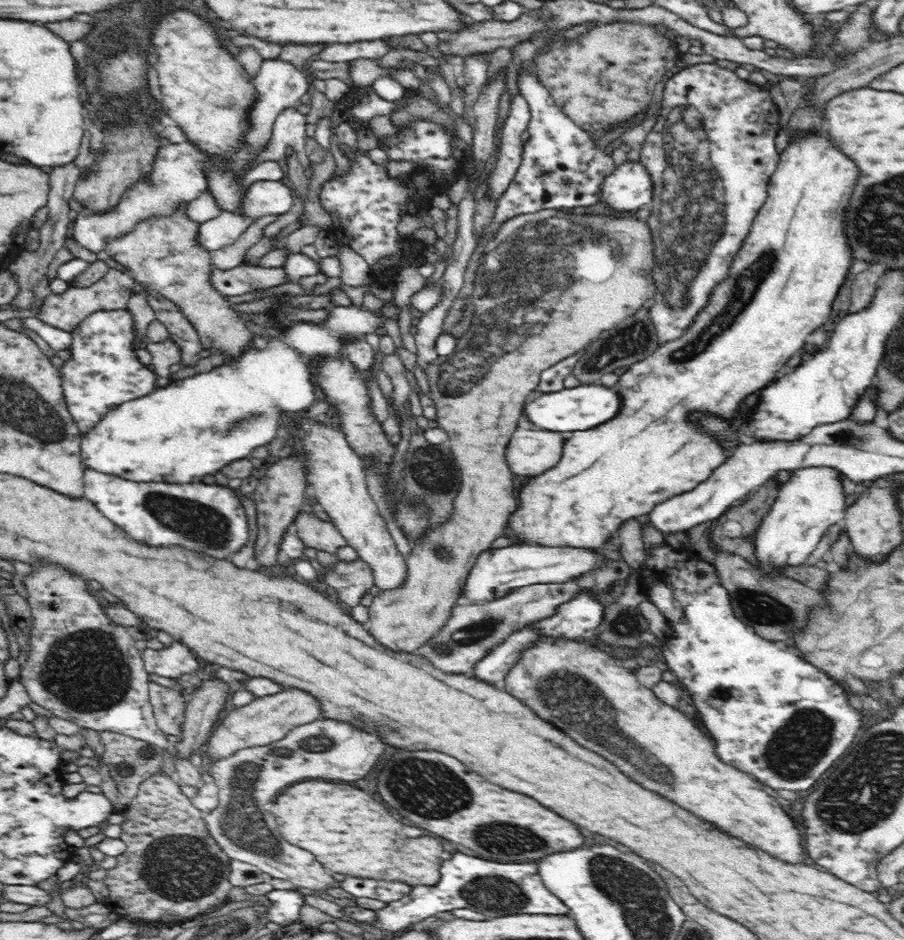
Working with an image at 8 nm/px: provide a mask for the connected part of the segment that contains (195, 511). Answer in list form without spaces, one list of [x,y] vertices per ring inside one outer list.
[[[84,470],[84,496],[94,500],[94,506],[116,526],[120,526],[130,538],[136,542],[144,542],[148,546],[184,546],[194,552],[204,552],[212,558],[228,558],[246,546],[250,530],[248,516],[235,489],[218,484],[194,482],[188,486],[176,486],[166,482],[132,482],[113,475],[104,475],[96,470]]]

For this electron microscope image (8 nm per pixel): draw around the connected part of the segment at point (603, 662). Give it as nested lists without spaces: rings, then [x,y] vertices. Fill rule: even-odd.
[[[544,637],[538,639],[528,650],[521,652],[518,662],[510,669],[502,686],[514,698],[532,708],[540,718],[552,722],[556,728],[568,728],[568,736],[586,746],[588,750],[608,758],[618,766],[628,778],[644,786],[646,790],[658,792],[688,812],[712,822],[716,828],[748,842],[754,848],[760,848],[774,858],[784,862],[800,864],[806,862],[802,848],[802,834],[796,828],[794,820],[782,810],[782,806],[765,792],[758,781],[744,771],[736,770],[718,760],[714,752],[714,742],[694,725],[692,720],[677,708],[662,702],[648,688],[644,688],[632,674],[616,664],[600,648],[590,642],[576,642],[574,639]]]

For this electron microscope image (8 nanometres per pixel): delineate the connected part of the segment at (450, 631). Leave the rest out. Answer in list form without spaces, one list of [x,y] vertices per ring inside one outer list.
[[[576,578],[561,583],[523,586],[512,589],[502,598],[478,605],[458,603],[451,610],[448,622],[415,653],[428,658],[446,674],[471,674],[475,664],[500,646],[512,633],[524,629],[530,623],[551,617],[560,605],[572,600],[581,592],[582,580]]]

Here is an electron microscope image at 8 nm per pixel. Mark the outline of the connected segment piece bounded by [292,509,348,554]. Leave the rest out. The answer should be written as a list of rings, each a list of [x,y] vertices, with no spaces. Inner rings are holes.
[[[306,509],[296,515],[292,528],[295,534],[302,539],[306,548],[336,554],[338,548],[348,546],[336,526],[330,521],[322,521],[319,517],[308,513]]]

